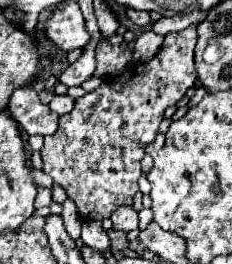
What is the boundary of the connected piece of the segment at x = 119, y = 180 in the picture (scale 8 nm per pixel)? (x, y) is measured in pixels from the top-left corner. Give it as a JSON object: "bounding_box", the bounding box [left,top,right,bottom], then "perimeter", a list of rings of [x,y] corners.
{"bounding_box":[41,26,197,220],"perimeter":[[[189,26],[181,32],[171,32],[165,36],[165,42],[157,56],[145,64],[131,64],[123,74],[105,78],[101,86],[93,92],[75,100],[75,106],[69,114],[59,118],[59,128],[53,136],[45,138],[45,146],[41,148],[43,172],[59,184],[67,196],[75,202],[77,212],[83,220],[105,220],[119,206],[131,206],[133,196],[139,190],[137,180],[141,176],[141,158],[145,156],[145,146],[155,140],[159,134],[159,124],[163,120],[163,112],[169,106],[175,106],[185,92],[195,84],[195,60],[193,50],[197,44],[197,26]]]}

